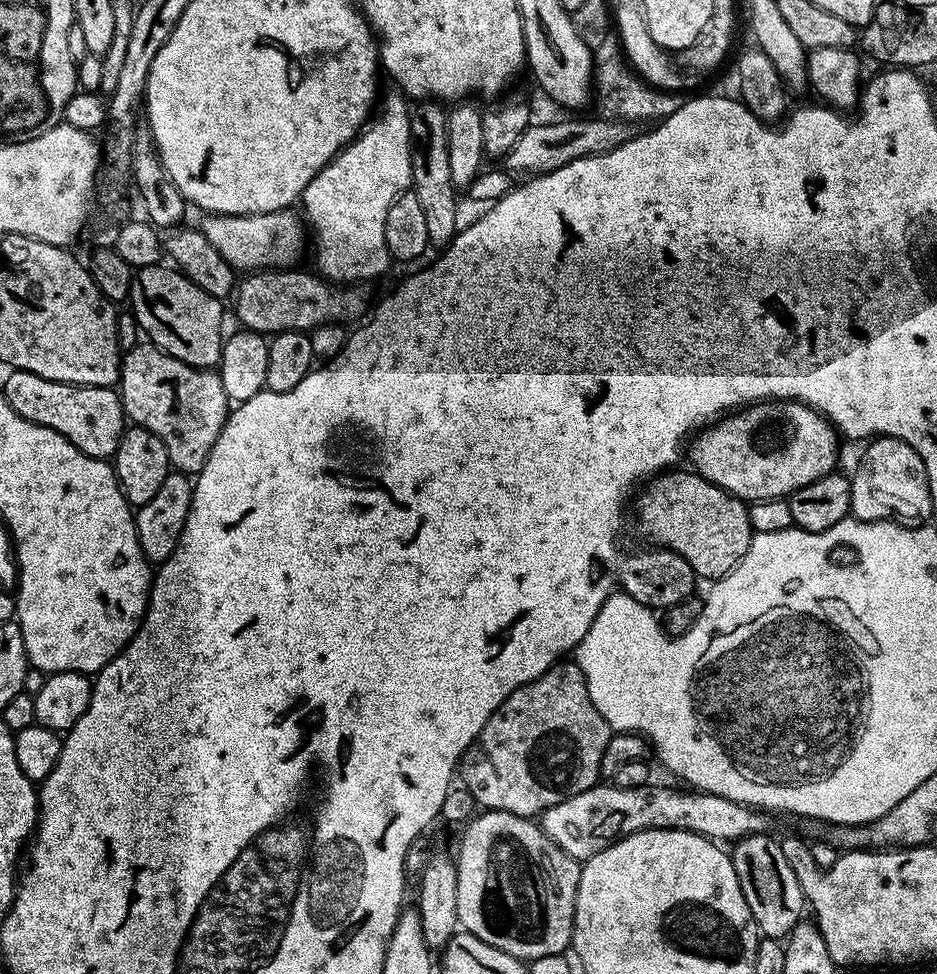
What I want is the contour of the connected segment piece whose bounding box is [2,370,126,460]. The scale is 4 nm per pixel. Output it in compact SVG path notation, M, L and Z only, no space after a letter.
M19 370L7 374L9 376L4 380L2 394L19 416L62 434L62 438L78 446L82 454L99 460L115 457L126 427L124 404L115 387L86 388L82 384L63 384Z

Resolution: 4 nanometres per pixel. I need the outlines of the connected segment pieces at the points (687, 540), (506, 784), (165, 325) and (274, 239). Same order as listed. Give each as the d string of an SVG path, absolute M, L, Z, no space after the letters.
M665 470L653 476L643 485L644 493L642 488L635 497L636 520L640 523L640 532L644 536L649 536L652 539L649 541L653 545L668 548L674 554L681 556L695 570L697 577L704 579L705 576L708 582L715 582L727 572L735 570L750 546L754 533L748 517L748 504L739 500L737 496L731 496L717 484L711 484L695 470L676 471L680 470Z
M561 662L534 678L534 682L514 690L490 714L478 738L464 751L458 776L464 779L465 790L481 804L481 809L536 818L550 806L558 806L558 802L596 787L601 779L602 754L606 754L606 742L613 734L606 718L590 702L582 670L575 662Z
M164 267L141 268L132 277L130 311L136 317L139 331L157 348L161 348L166 354L170 354L190 366L215 369L220 363L220 349L222 347L220 327L224 324L225 305L210 294L206 294L206 290L202 290L190 277L175 267Z
M283 208L277 212L254 214L253 216L218 216L208 214L203 217L202 231L210 238L210 246L226 258L233 269L271 270L287 268L297 263L296 259L306 248L306 224L295 211Z

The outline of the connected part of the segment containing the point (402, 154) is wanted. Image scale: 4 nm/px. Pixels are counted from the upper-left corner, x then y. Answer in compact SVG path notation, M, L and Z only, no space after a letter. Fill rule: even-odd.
M395 94L396 96L388 96L378 108L378 116L380 112L380 120L373 119L361 131L352 143L346 145L337 156L323 168L318 175L311 180L306 186L302 197L302 205L304 204L304 212L302 211L303 219L306 221L307 227L310 229L310 244L316 247L316 265L315 271L319 273L323 279L329 282L335 282L340 286L356 286L361 282L359 280L372 280L375 276L380 276L388 267L394 264L390 250L386 246L386 214L390 214L390 206L396 201L397 196L401 196L403 192L409 191L412 182L412 130L410 115L410 104L403 95Z

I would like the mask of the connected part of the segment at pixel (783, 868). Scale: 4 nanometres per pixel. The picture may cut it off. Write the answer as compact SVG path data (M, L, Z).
M765 834L762 836L747 836L741 840L735 841L734 847L736 849L731 849L730 855L732 857L732 865L734 870L738 874L738 882L742 886L742 894L746 898L746 906L750 906L750 914L754 914L754 922L759 926L761 933L768 938L784 938L787 937L788 933L796 927L797 924L801 923L802 917L800 916L803 912L806 912L806 901L804 899L804 892L798 886L798 878L794 878L794 870L790 870L790 866L786 862L786 858L782 855L782 850L780 849L780 840L774 838L771 840L771 835Z

